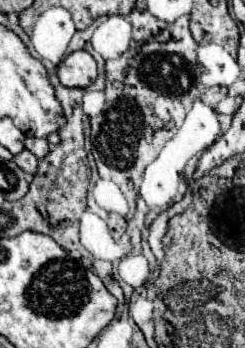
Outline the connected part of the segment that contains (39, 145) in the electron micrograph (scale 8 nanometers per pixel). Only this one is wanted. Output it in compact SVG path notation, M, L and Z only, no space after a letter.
M26 138L26 148L36 156L44 158L48 154L48 142L42 138Z

